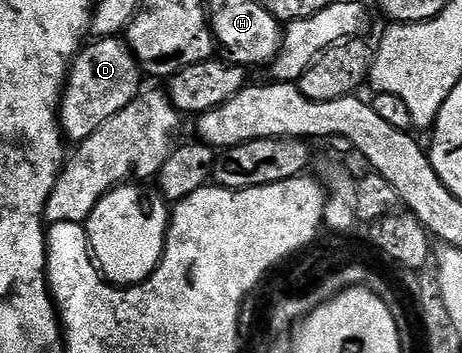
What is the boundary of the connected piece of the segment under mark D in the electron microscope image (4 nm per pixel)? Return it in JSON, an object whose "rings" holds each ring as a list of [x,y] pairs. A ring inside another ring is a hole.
{"rings":[[[118,37],[95,38],[93,42],[87,42],[75,55],[62,92],[60,122],[65,138],[75,144],[95,135],[100,125],[116,117],[144,87],[144,72],[129,43]]]}

